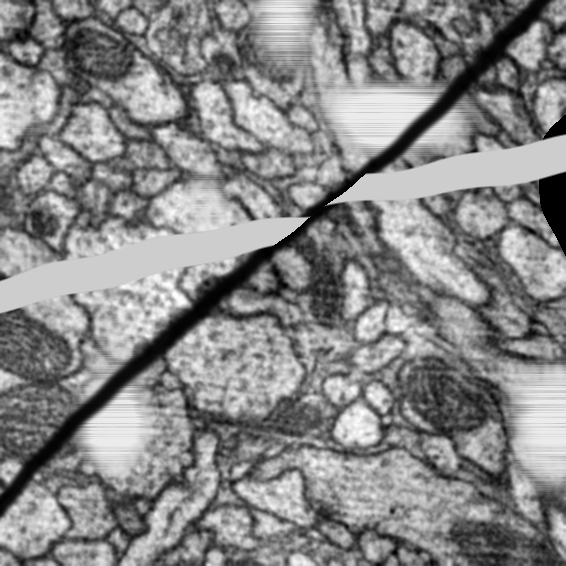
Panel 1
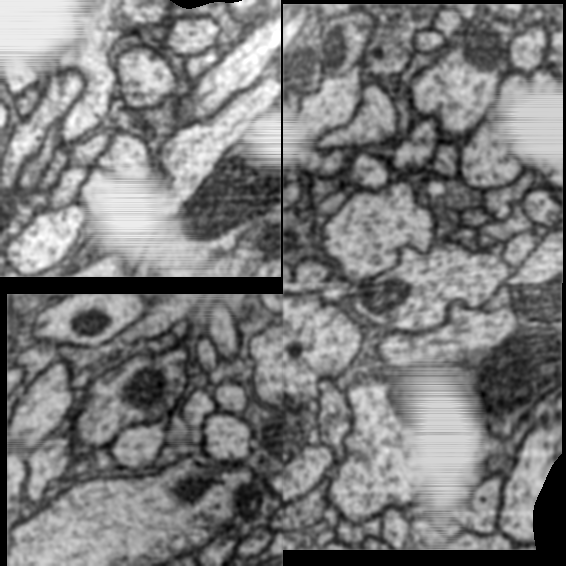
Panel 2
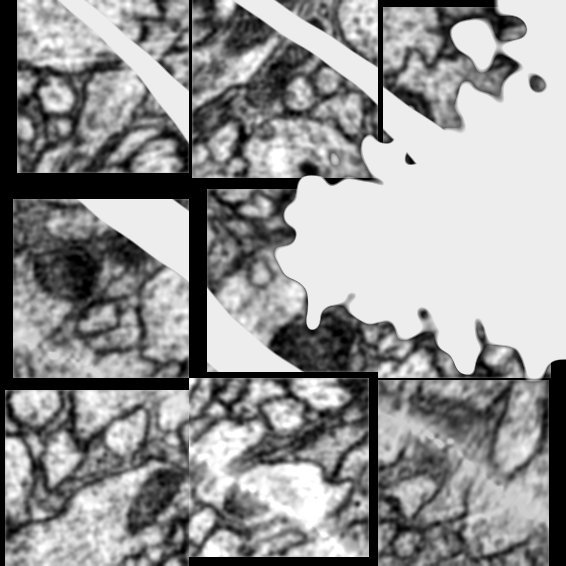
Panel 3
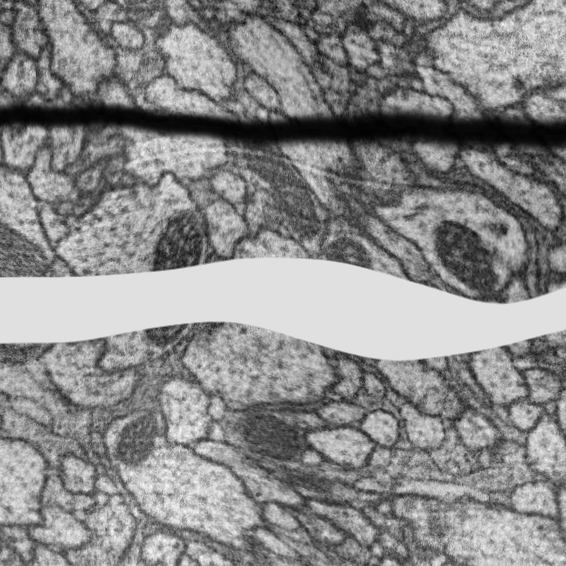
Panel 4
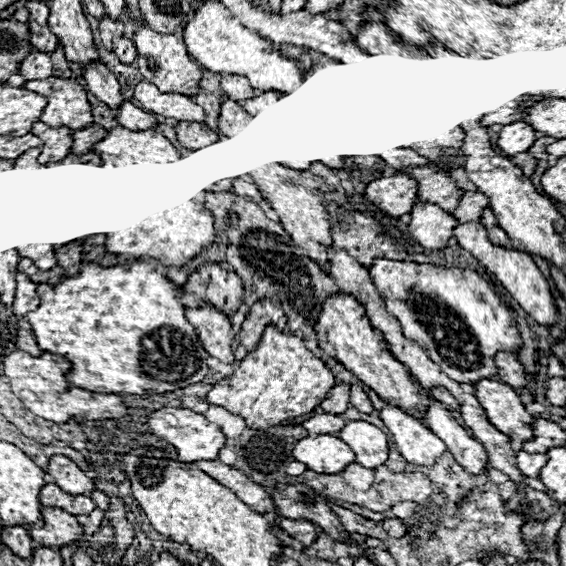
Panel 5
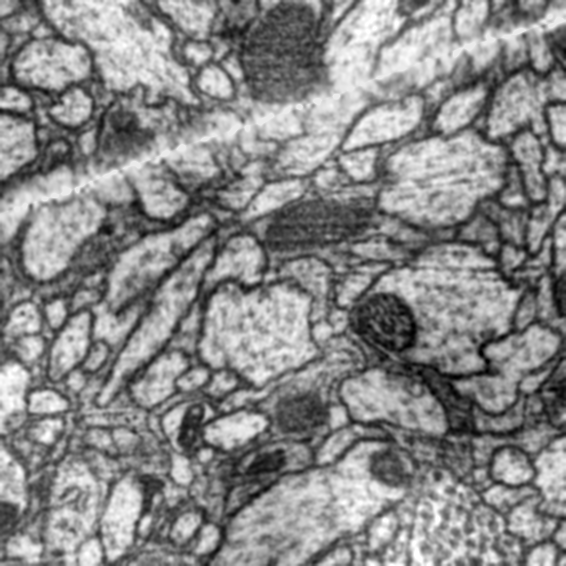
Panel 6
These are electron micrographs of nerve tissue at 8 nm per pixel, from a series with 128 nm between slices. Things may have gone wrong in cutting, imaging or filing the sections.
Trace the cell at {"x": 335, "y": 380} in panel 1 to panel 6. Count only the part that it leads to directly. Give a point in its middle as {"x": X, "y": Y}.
{"x": 236, "y": 399}

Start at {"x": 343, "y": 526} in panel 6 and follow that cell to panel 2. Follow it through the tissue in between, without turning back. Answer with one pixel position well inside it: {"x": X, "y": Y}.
{"x": 399, "y": 431}

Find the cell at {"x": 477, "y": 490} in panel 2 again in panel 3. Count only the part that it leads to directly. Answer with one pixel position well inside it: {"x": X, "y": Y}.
{"x": 127, "y": 334}

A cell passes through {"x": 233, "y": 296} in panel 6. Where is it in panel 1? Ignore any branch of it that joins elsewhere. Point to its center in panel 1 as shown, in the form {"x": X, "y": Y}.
{"x": 237, "y": 367}

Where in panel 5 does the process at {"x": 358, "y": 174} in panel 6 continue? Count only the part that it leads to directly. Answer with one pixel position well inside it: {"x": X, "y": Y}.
{"x": 192, "y": 136}

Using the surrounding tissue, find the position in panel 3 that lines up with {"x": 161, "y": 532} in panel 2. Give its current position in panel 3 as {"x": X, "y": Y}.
{"x": 148, "y": 523}

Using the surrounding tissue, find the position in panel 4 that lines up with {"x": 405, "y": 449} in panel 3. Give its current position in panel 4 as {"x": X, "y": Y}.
{"x": 328, "y": 451}

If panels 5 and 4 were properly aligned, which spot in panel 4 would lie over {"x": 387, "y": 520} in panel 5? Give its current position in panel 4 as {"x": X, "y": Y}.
{"x": 400, "y": 504}

